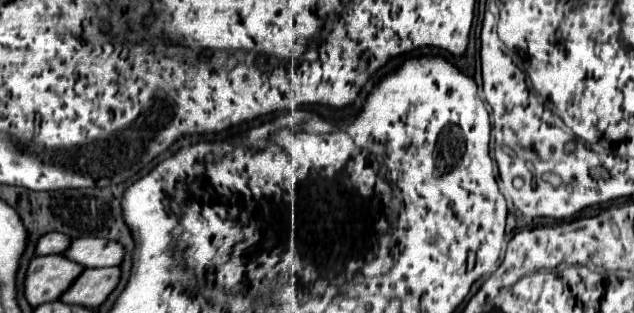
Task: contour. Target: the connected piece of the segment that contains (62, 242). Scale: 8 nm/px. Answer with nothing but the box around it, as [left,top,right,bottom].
[36,233,68,255]

